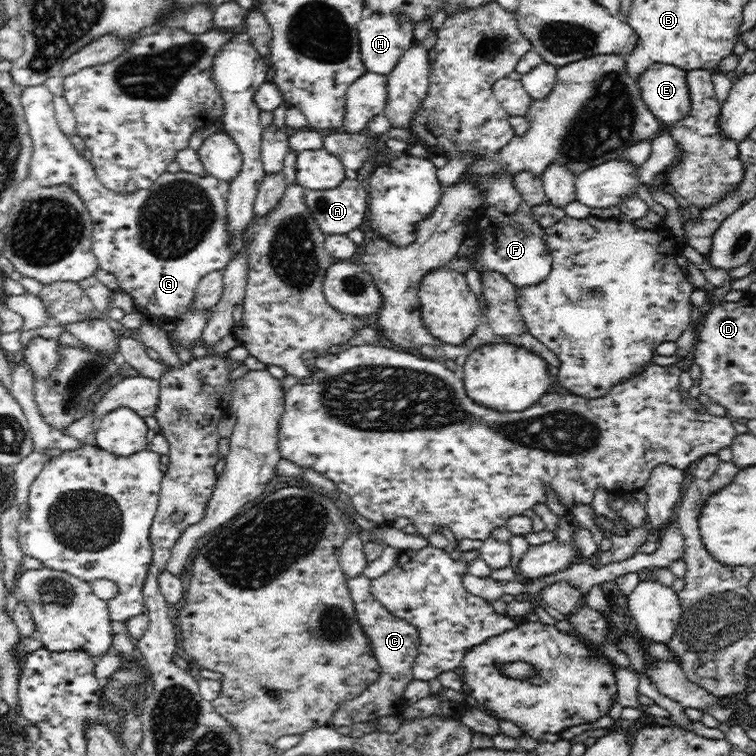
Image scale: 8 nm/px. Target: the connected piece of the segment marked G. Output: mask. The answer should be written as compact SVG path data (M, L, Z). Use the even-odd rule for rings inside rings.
M46 85L28 86L22 90L20 100L33 148L27 174L40 186L68 185L84 201L92 219L92 252L98 259L99 268L116 277L119 290L134 299L136 311L147 321L160 324L166 318L177 320L190 311L200 279L214 270L223 271L233 257L227 212L230 181L214 175L197 175L190 171L166 171L148 189L136 190L132 194L117 194L104 188L90 161L77 153L67 134L60 130L53 95Z

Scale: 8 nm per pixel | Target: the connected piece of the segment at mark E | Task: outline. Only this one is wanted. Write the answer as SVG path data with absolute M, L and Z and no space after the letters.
M655 63L636 78L636 84L646 106L662 123L670 126L688 116L690 90L682 68Z

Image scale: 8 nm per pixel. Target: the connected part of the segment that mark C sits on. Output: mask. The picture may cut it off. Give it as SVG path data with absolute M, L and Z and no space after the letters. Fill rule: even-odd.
M358 575L347 579L347 585L353 600L355 610L364 633L370 639L372 655L380 665L380 676L374 684L370 684L356 698L346 700L334 712L330 724L333 726L352 726L356 722L377 722L380 716L400 717L403 709L408 705L404 697L406 686L414 680L411 672L413 662L419 652L419 630L404 619L392 615L383 604L380 604L370 587L371 579Z

